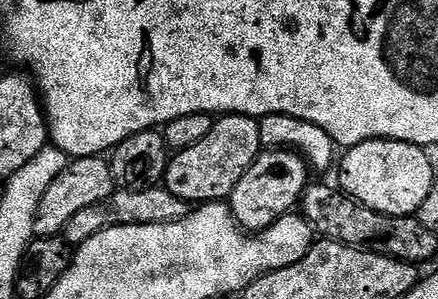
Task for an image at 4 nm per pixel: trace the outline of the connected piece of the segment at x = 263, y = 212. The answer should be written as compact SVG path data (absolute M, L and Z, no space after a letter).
M284 148L261 151L254 166L250 166L246 174L242 174L242 182L234 186L230 197L232 217L249 234L266 230L274 226L278 218L291 213L295 209L292 208L295 204L297 207L301 203L304 190L309 183L310 169L308 161L303 156L299 156L296 152L287 152Z

